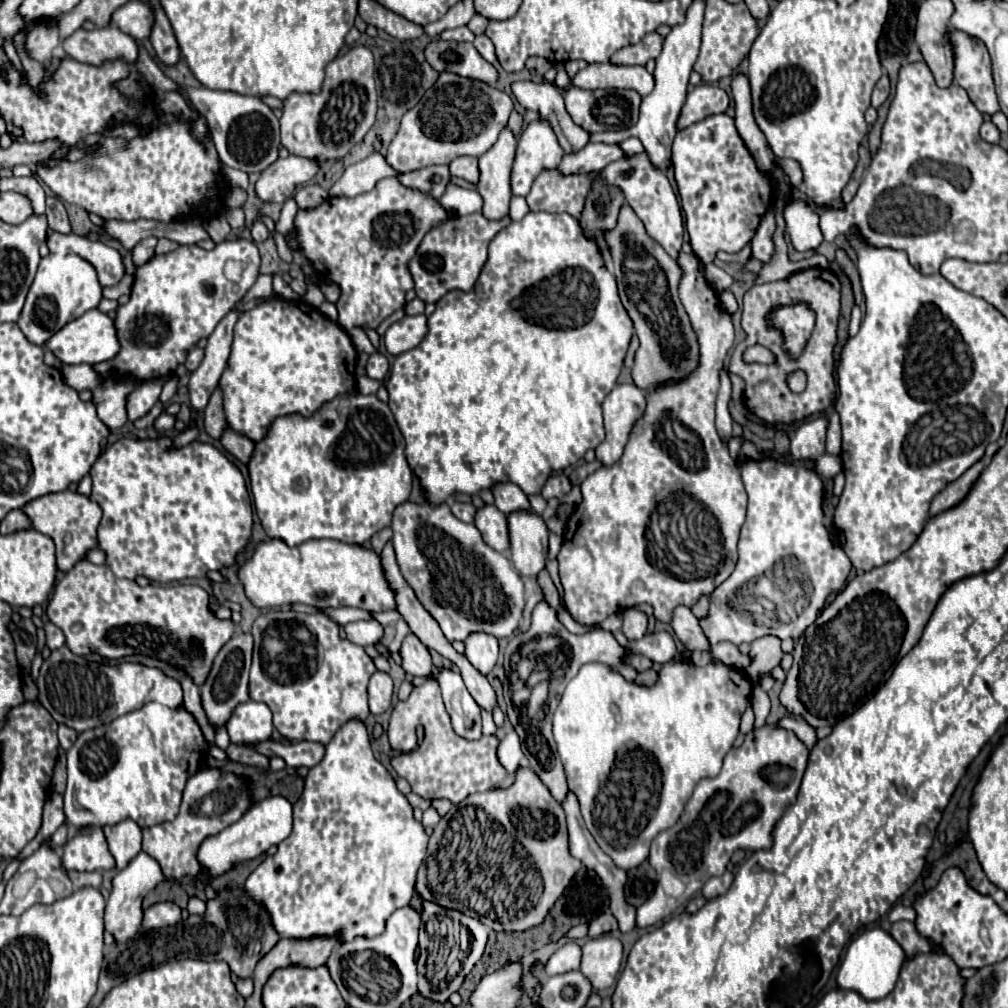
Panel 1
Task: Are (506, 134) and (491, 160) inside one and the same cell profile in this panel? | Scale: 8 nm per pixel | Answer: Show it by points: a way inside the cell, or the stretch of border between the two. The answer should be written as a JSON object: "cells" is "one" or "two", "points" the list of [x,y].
{"cells":"one","points":[[499,149]]}

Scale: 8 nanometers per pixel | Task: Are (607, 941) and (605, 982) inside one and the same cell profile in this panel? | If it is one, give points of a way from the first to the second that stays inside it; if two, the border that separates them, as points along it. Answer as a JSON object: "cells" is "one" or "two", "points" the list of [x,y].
{"cells":"one","points":[[597,953]]}

